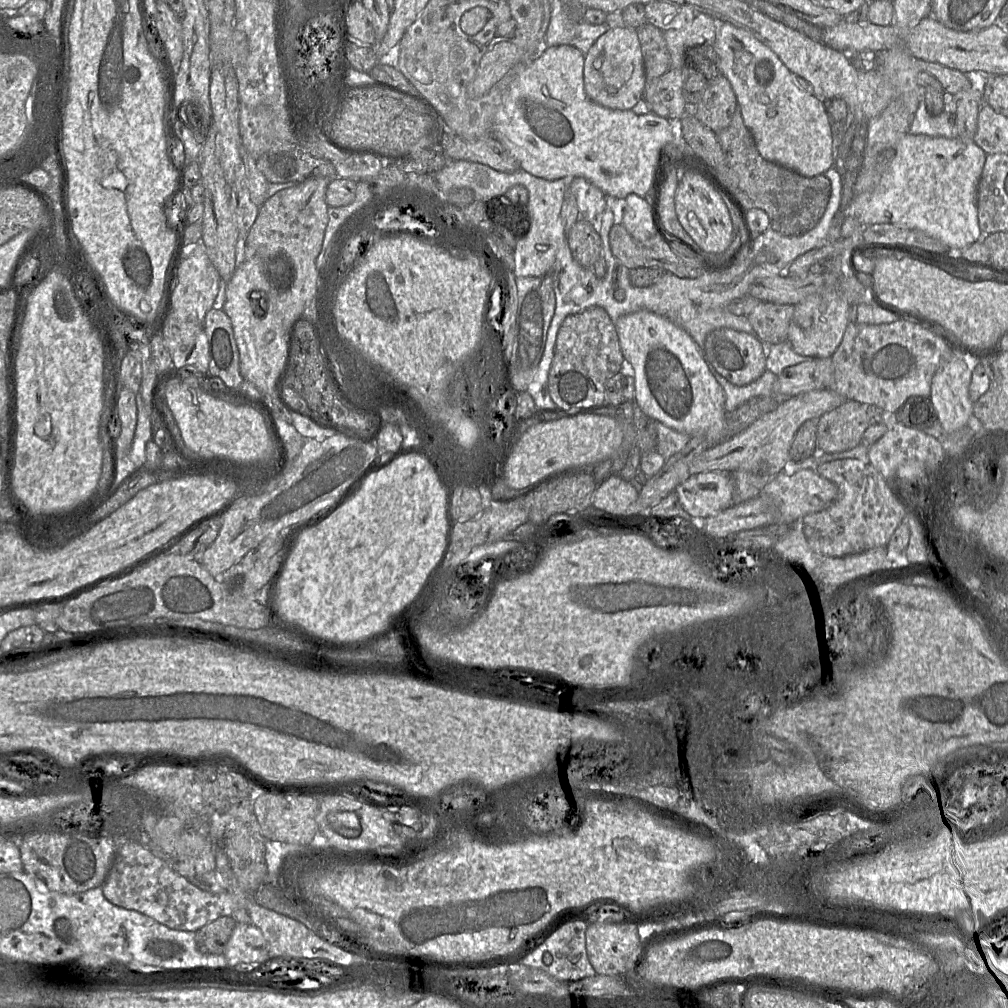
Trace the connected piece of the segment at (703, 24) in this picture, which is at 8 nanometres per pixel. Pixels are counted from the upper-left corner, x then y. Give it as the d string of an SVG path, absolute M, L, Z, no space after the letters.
M699 12L695 19L683 28L663 31L670 53L670 68L684 67L689 49L698 45L714 46L717 26L717 19L706 12Z

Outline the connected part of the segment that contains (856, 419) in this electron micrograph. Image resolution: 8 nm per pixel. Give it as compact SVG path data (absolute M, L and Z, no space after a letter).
M846 400L816 420L817 448L825 453L850 450L863 441L869 426L867 404Z

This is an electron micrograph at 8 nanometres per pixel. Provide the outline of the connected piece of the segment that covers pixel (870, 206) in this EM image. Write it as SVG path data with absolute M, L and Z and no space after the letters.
M908 133L894 154L888 153L889 164L873 191L855 195L844 210L841 238L872 224L892 224L922 231L961 253L985 235L978 223L977 190L986 157L973 140Z

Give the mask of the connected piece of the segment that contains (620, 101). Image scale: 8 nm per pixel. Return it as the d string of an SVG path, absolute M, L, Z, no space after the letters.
M609 27L584 54L583 80L589 99L601 106L632 110L645 92L645 69L640 42L629 27Z

